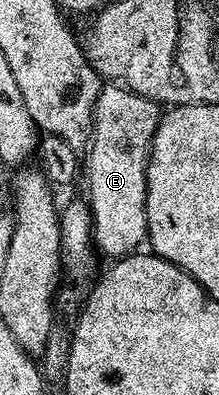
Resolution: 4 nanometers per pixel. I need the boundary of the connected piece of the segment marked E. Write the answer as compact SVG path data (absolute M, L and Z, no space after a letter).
M120 84L102 85L93 109L93 133L83 154L83 182L85 178L89 189L87 201L93 214L93 240L102 255L123 258L146 241L147 164L162 113L158 103L133 90L126 90Z

